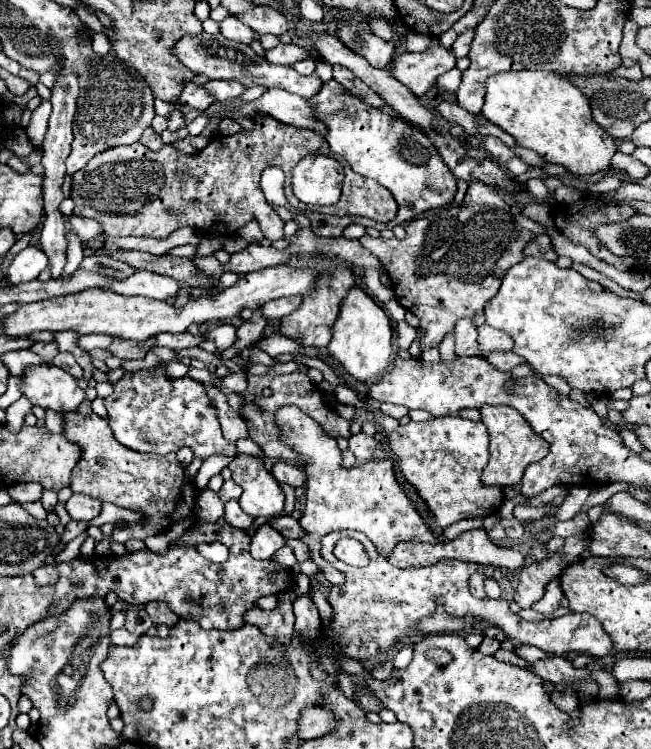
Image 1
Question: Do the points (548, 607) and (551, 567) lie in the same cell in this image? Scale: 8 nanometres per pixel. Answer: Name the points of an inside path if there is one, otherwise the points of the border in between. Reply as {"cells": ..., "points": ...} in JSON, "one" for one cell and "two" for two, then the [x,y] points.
{"cells":"two","points":[[532,607],[532,604],[534,604],[534,602],[537,602],[538,600],[540,600],[540,598],[542,598],[547,585],[552,580],[559,579]]}

